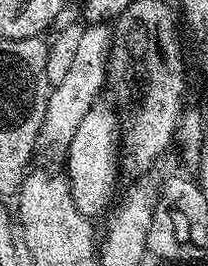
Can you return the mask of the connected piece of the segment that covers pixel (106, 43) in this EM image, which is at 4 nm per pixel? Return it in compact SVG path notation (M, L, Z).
M84 27L82 37L78 40L78 49L74 53L74 58L66 78L51 88L48 92L48 104L46 105L46 117L40 126L40 137L38 140L41 148L48 151L67 152L70 141L74 133L78 133L78 125L82 125L82 117L90 113L92 107L97 106L96 94L106 87L108 76L108 57L112 54L114 42L114 31L108 27Z

